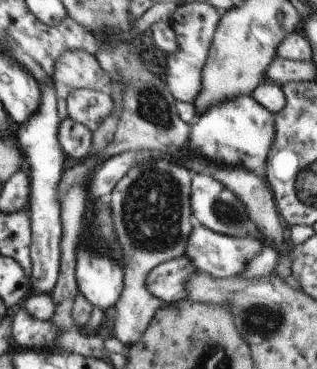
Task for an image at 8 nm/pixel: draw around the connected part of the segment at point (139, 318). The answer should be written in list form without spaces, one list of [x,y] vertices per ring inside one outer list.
[[[167,159],[141,163],[127,172],[107,198],[113,216],[113,229],[124,260],[124,287],[116,305],[115,337],[127,346],[137,343],[155,313],[170,302],[151,295],[146,285],[148,273],[166,261],[185,256],[187,241],[193,231],[190,221],[193,173]]]

